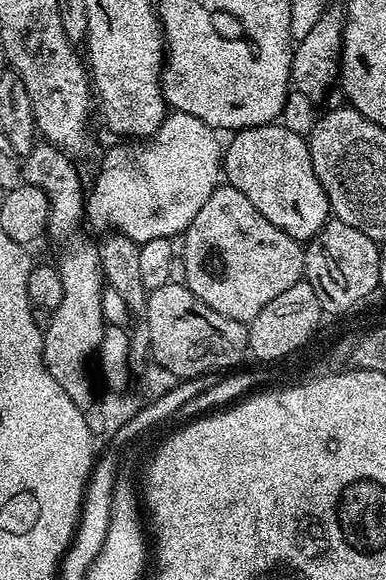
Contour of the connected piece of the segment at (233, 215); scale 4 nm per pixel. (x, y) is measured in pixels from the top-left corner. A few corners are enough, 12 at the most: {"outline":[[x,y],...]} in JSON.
{"outline":[[216,187],[181,236],[181,275],[250,324],[304,278],[304,244]]}

